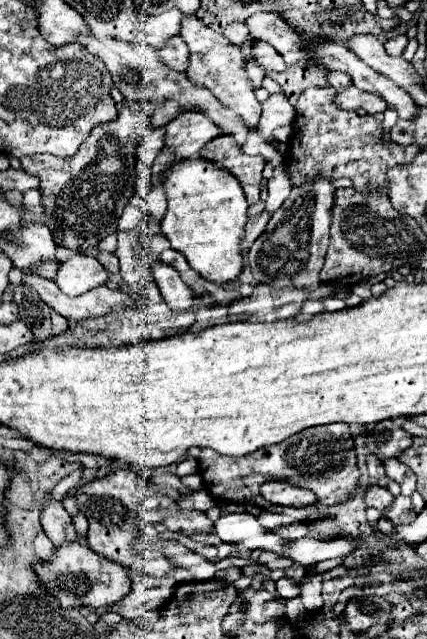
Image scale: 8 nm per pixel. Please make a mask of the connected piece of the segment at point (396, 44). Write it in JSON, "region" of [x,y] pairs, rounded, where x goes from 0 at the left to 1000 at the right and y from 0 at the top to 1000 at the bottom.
{"region":[[[937,55],[937,58],[923,58],[923,61],[913,61],[913,64],[904,64],[904,80],[918,86],[918,89],[937,89],[941,86],[941,80],[946,80],[946,74],[951,74],[951,67],[956,67],[956,58],[951,55]]]}

